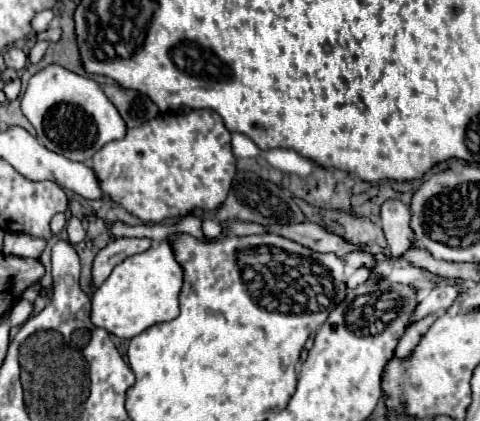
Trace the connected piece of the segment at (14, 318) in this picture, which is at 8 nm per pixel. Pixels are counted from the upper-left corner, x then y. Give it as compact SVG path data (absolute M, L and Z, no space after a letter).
M20 299L20 303L16 303L16 307L10 313L10 323L12 325L22 325L32 313L32 303L26 299Z

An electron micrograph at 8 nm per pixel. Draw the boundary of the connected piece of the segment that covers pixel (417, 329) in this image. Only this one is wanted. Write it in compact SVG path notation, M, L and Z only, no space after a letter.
M428 315L428 317L420 319L420 323L412 323L412 325L406 329L406 333L402 335L402 339L400 339L394 355L396 355L398 359L408 359L408 357L412 355L412 351L416 349L418 341L422 339L422 335L430 329L430 325L432 325L434 321L436 321L436 315Z

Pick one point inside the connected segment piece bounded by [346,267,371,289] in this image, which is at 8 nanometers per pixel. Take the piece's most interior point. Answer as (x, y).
(360, 276)

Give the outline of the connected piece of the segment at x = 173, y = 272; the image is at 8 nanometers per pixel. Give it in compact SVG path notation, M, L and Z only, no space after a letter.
M162 241L156 249L132 255L114 267L110 277L92 295L90 319L96 327L106 329L110 335L120 339L132 339L144 329L172 321L180 313L178 293L182 283L182 271L172 255L168 241Z

